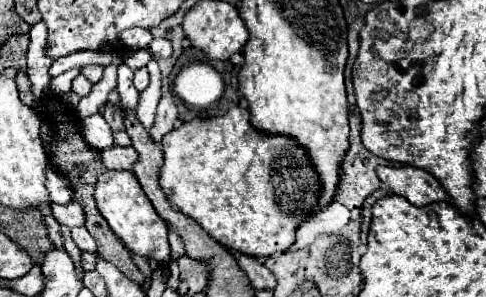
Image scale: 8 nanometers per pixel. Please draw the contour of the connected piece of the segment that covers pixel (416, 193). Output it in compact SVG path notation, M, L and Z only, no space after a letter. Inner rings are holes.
M409 165L377 167L377 175L383 183L391 187L393 193L405 197L411 205L417 205L417 207L425 207L429 203L449 199L439 179L435 179L435 175L431 175L425 169L409 167Z

